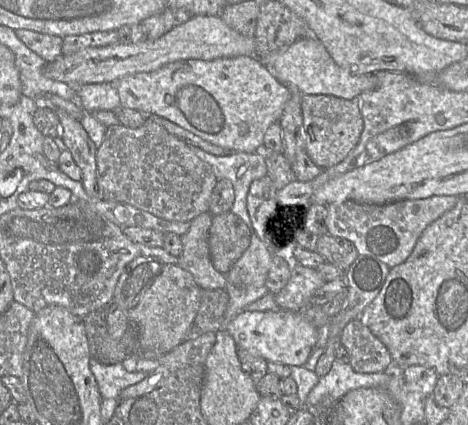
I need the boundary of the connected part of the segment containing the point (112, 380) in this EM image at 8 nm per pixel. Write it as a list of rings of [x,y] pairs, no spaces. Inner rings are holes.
[[[93,357],[90,358],[89,365],[103,399],[118,399],[123,389],[139,383],[149,375],[141,371],[128,372],[123,367],[122,362],[104,365]]]

